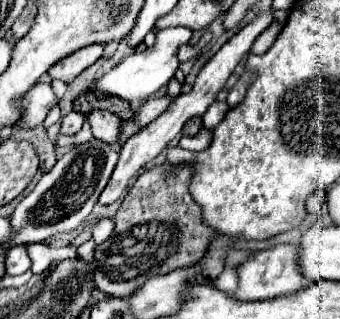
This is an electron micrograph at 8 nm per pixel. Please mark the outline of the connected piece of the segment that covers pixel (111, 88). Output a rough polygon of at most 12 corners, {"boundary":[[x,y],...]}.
{"boundary":[[188,27],[158,31],[88,87],[96,97],[148,101],[178,69]]}

